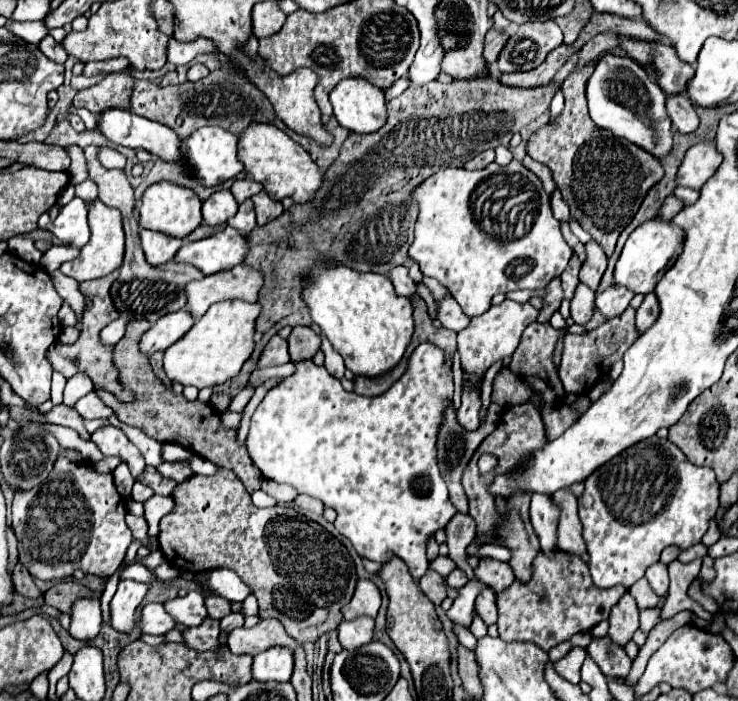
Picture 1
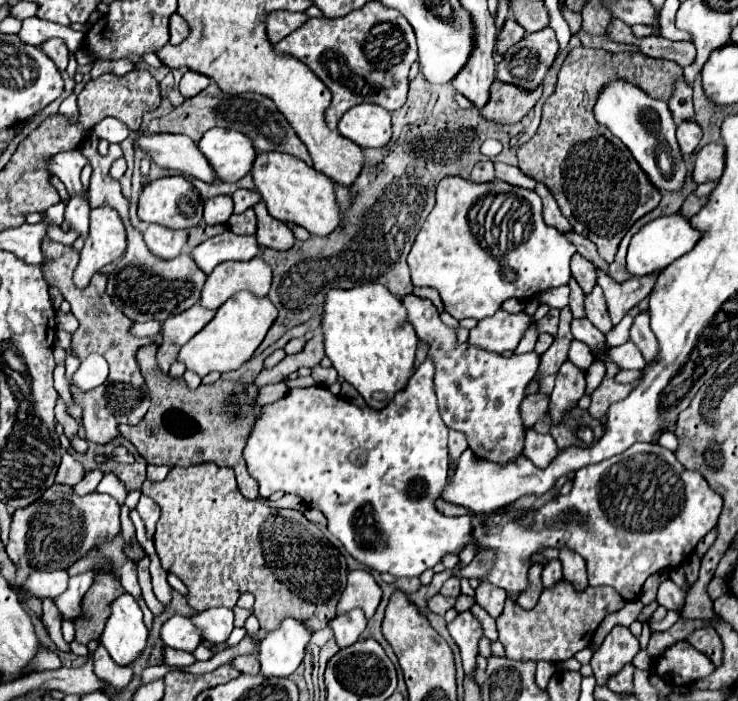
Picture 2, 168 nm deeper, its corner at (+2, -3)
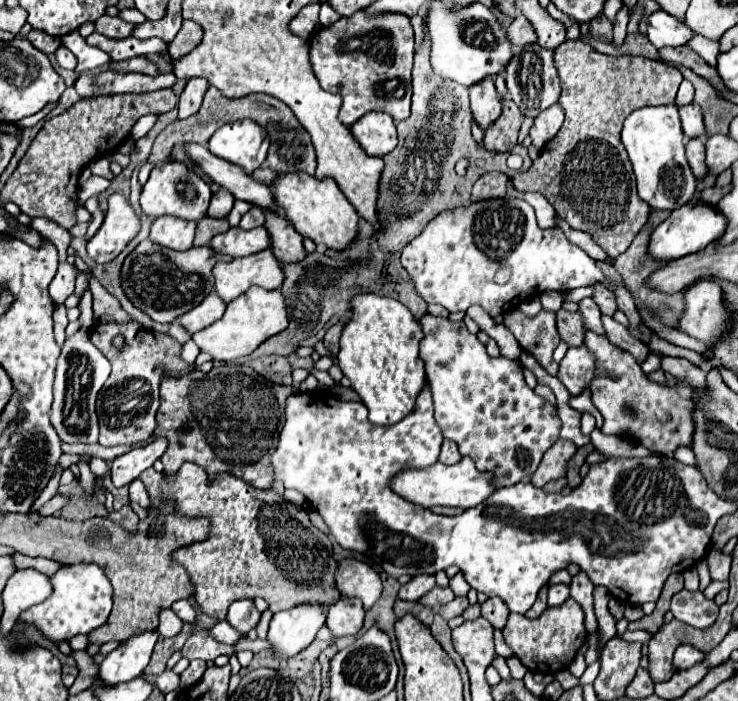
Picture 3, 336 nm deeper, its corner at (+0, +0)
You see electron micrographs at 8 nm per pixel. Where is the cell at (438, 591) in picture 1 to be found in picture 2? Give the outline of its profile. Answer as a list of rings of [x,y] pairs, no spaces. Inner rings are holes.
[[[435,594],[433,598],[429,598],[429,602],[427,602],[427,608],[431,610],[431,612],[435,612],[435,614],[439,614],[439,616],[443,616],[449,608],[453,608],[455,606],[455,598],[447,598],[447,596],[443,596],[443,594]]]

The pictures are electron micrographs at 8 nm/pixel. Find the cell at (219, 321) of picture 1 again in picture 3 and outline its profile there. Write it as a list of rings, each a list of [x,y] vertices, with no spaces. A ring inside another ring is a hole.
[[[251,287],[247,293],[237,297],[227,305],[225,315],[209,325],[207,329],[193,335],[193,341],[199,345],[201,351],[209,353],[217,361],[231,361],[237,357],[245,357],[253,353],[263,341],[269,337],[285,331],[289,325],[287,321],[287,305],[283,293],[277,291],[265,291],[259,287]]]

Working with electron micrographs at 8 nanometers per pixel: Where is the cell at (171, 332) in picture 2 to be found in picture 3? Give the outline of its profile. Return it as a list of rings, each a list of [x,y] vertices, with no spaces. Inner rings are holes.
[[[211,291],[209,297],[201,305],[197,305],[191,313],[185,313],[183,317],[179,317],[179,323],[189,333],[197,333],[197,331],[209,327],[211,323],[215,323],[217,319],[221,319],[225,309],[227,309],[225,301],[215,291]]]

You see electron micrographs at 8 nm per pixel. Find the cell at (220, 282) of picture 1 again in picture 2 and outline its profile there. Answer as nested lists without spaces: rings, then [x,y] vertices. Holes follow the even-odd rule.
[[[255,256],[249,262],[223,262],[209,276],[201,290],[199,304],[217,310],[233,294],[247,290],[255,296],[267,296],[271,286],[271,268]]]

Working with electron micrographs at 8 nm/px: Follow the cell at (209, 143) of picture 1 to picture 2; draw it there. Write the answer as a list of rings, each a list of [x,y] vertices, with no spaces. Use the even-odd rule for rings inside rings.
[[[211,128],[203,134],[197,146],[209,160],[219,182],[237,182],[251,170],[255,160],[251,140],[237,130]]]

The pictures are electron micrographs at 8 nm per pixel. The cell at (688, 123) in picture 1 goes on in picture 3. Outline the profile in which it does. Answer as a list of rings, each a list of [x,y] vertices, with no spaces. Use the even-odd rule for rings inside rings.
[[[689,139],[687,141],[687,161],[691,165],[691,171],[697,179],[703,179],[709,169],[705,165],[705,147],[701,139]]]

